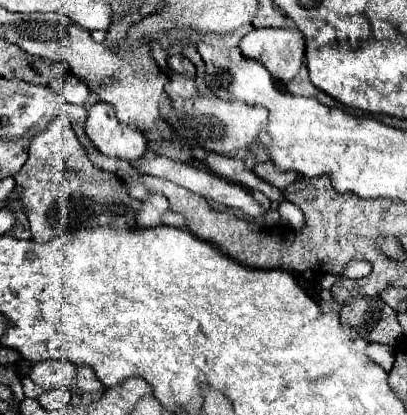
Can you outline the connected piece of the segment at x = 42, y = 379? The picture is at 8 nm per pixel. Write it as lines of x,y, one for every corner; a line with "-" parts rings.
44,360
34,364
30,378
42,388
68,388
76,376
76,364
62,360

